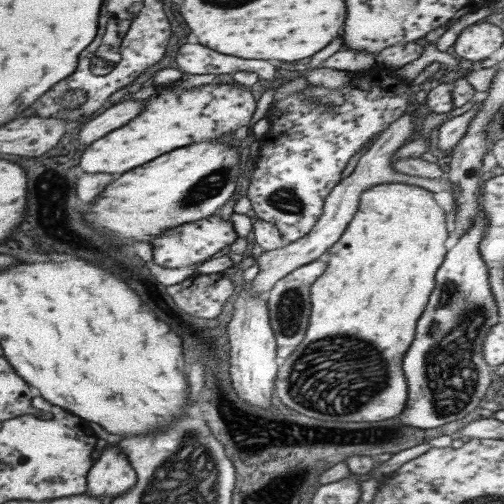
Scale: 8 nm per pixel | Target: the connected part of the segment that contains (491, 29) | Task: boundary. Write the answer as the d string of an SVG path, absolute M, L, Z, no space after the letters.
M485 22L465 28L457 36L453 52L477 66L479 62L489 62L489 56L497 48L501 48L501 44L503 44L503 30Z

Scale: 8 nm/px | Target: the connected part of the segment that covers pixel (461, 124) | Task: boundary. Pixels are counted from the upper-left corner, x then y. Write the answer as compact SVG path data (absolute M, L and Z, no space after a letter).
M475 92L475 96L473 96L475 106L473 106L469 112L461 114L461 116L455 116L455 118L447 120L445 124L437 126L437 130L439 130L437 150L439 150L439 152L443 152L443 154L453 152L453 148L455 148L455 146L461 142L461 138L465 136L471 118L481 110L481 104L483 104L485 98L487 98L487 92Z

